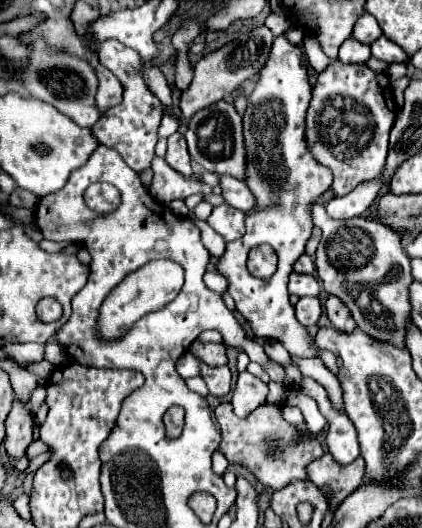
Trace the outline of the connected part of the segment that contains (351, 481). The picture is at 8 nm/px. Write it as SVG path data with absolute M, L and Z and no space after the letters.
M325 453L323 457L307 465L307 477L311 483L319 485L319 489L323 489L327 497L331 497L331 501L335 501L335 505L339 507L341 501L363 483L363 469L365 469L363 457L343 467L337 465L333 457L329 457L329 453Z

